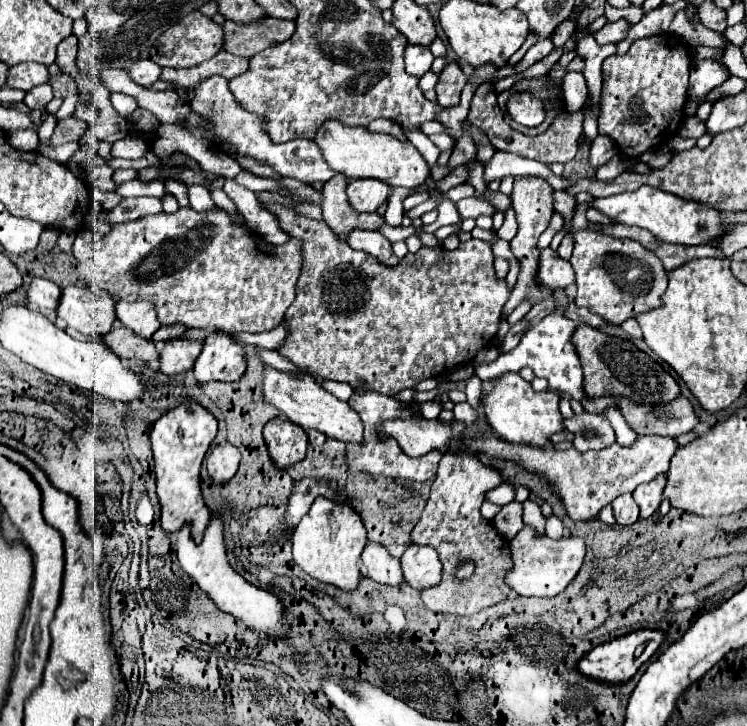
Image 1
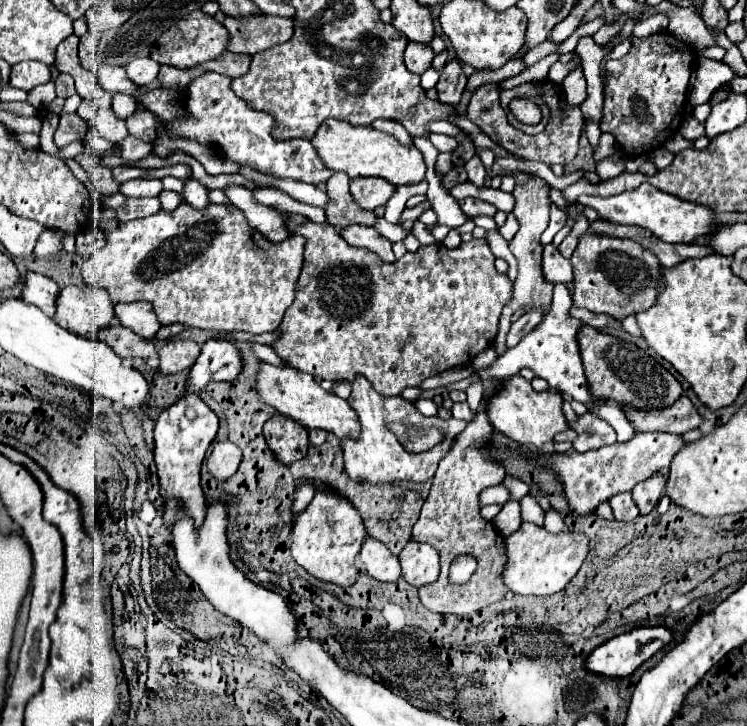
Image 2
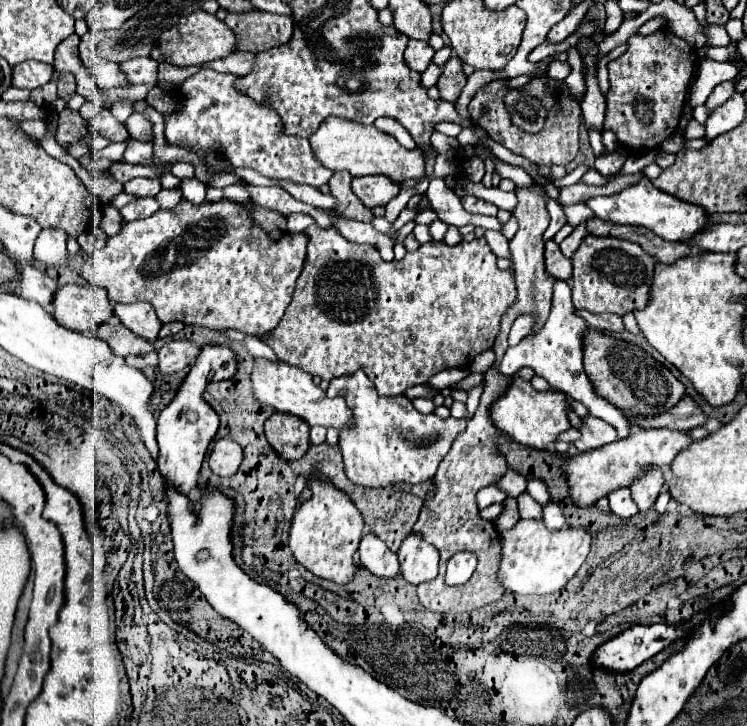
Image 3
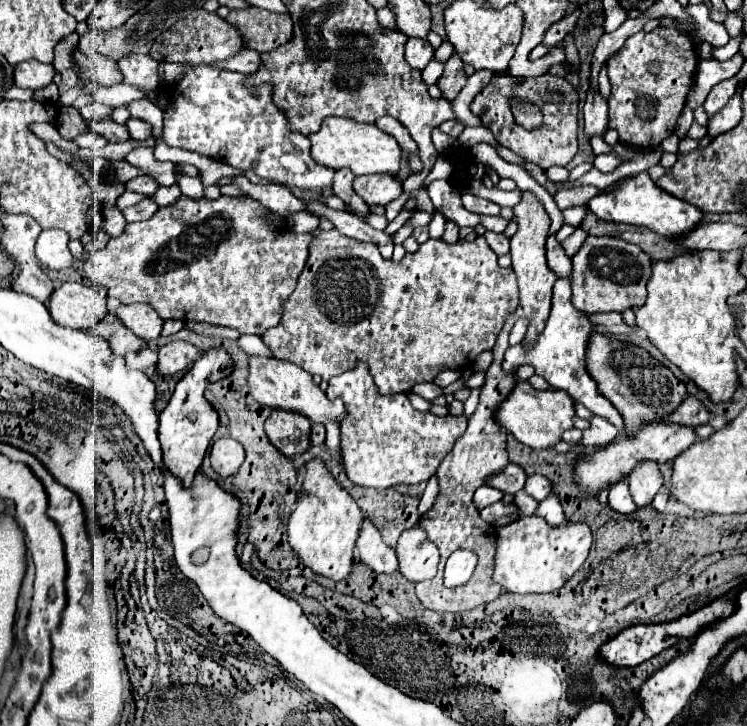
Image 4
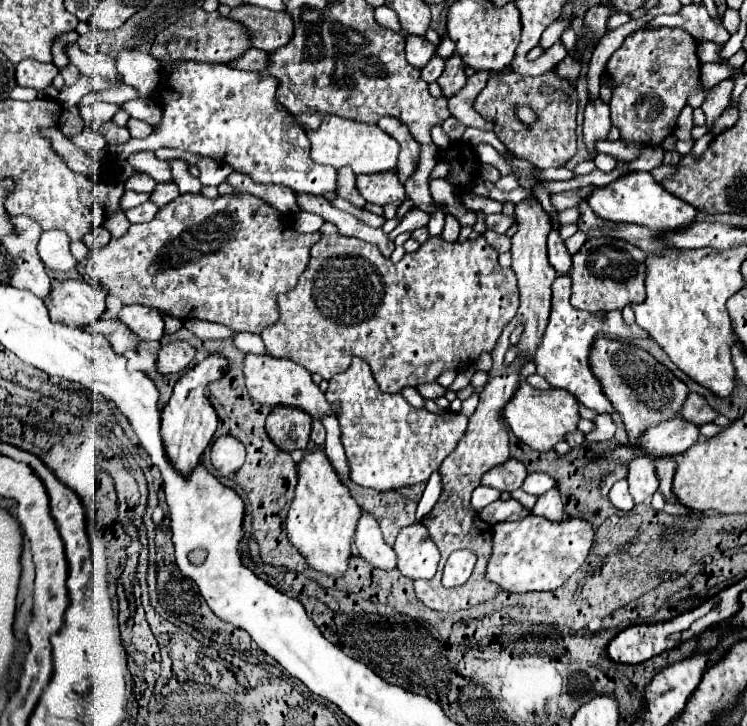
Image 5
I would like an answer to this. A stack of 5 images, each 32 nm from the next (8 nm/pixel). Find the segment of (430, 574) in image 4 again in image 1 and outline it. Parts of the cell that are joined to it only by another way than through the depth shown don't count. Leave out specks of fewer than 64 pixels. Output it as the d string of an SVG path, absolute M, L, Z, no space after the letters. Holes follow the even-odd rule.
M410 544L402 558L402 570L404 578L412 588L430 588L440 582L442 574L442 564L438 560L438 552L430 546L420 546L420 544Z

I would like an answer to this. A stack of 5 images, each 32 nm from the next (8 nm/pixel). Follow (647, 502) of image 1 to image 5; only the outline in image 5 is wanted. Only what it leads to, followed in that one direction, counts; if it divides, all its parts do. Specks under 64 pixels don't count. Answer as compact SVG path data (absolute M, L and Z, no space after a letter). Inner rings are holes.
M638 456L636 460L628 464L628 484L630 484L630 494L636 504L650 502L652 494L658 490L656 472L650 458Z

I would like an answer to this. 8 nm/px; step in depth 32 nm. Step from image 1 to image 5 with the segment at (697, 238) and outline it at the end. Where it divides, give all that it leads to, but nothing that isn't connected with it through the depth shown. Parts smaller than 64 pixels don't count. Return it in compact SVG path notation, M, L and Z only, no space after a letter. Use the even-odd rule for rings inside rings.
M626 172L608 186L592 186L592 196L588 196L588 204L604 220L634 222L656 232L678 230L682 226L688 226L688 222L692 222L696 216L694 206L666 192L666 188L658 184L650 172Z

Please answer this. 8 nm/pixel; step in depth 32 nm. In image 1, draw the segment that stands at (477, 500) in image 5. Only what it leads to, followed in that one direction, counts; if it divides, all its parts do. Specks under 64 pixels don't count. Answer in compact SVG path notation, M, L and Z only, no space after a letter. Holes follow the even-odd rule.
M502 482L500 486L492 488L492 492L488 490L486 496L484 496L484 500L492 502L492 504L498 504L498 506L504 506L504 504L508 504L508 502L514 500L514 490L506 482Z

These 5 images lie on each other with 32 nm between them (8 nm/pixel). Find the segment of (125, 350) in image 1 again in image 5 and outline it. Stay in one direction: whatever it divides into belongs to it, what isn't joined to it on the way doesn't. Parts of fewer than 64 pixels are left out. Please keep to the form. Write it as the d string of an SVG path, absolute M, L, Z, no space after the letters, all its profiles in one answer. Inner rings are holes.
M102 318L96 324L86 326L86 330L92 330L92 332L98 332L98 334L106 336L108 342L114 346L114 350L120 352L120 354L124 350L128 350L128 348L136 348L138 342L140 342L132 334L132 330L124 322L120 322L120 320L106 320L106 318Z

